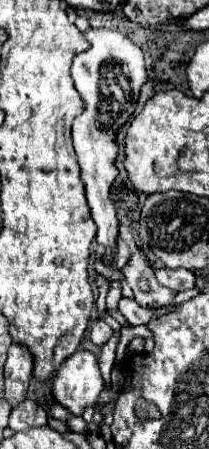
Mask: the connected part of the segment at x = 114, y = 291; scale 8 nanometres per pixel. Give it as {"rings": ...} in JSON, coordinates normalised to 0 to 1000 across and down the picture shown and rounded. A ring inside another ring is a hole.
{"rings":[[[569,626],[526,633],[522,653],[507,661],[512,686],[560,686],[569,668],[584,664],[579,633]]]}

